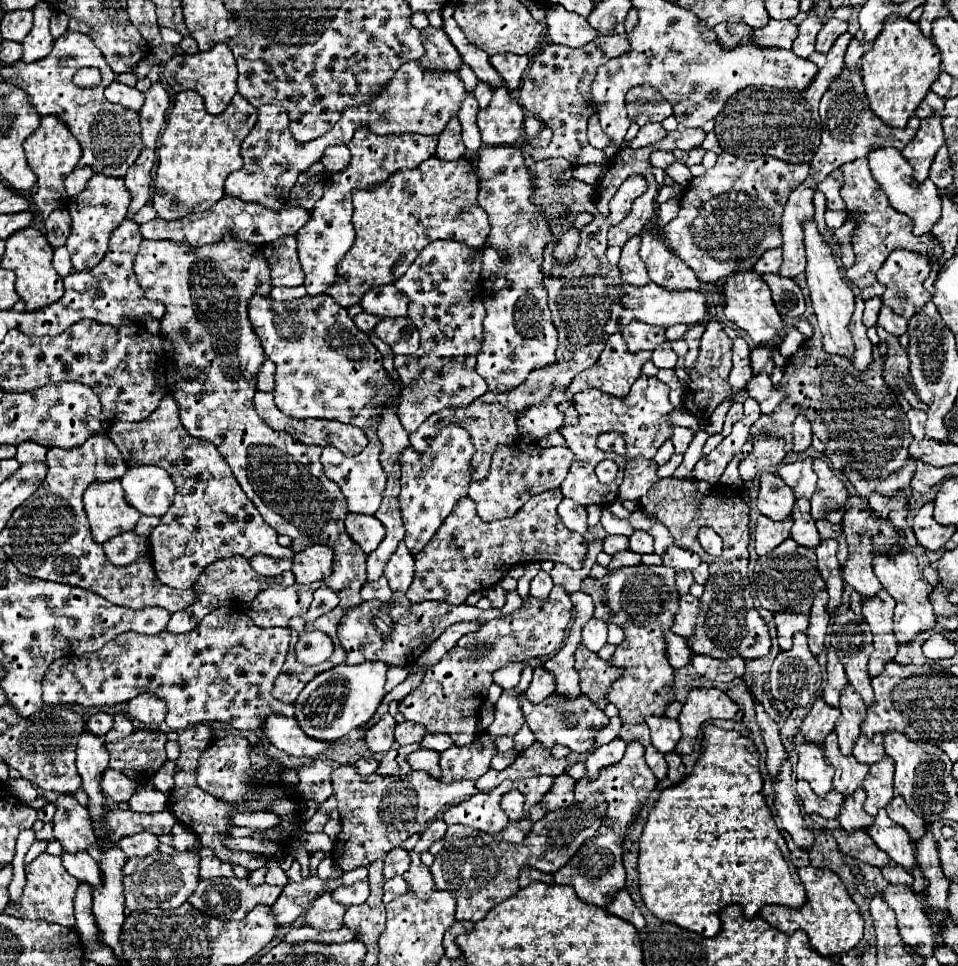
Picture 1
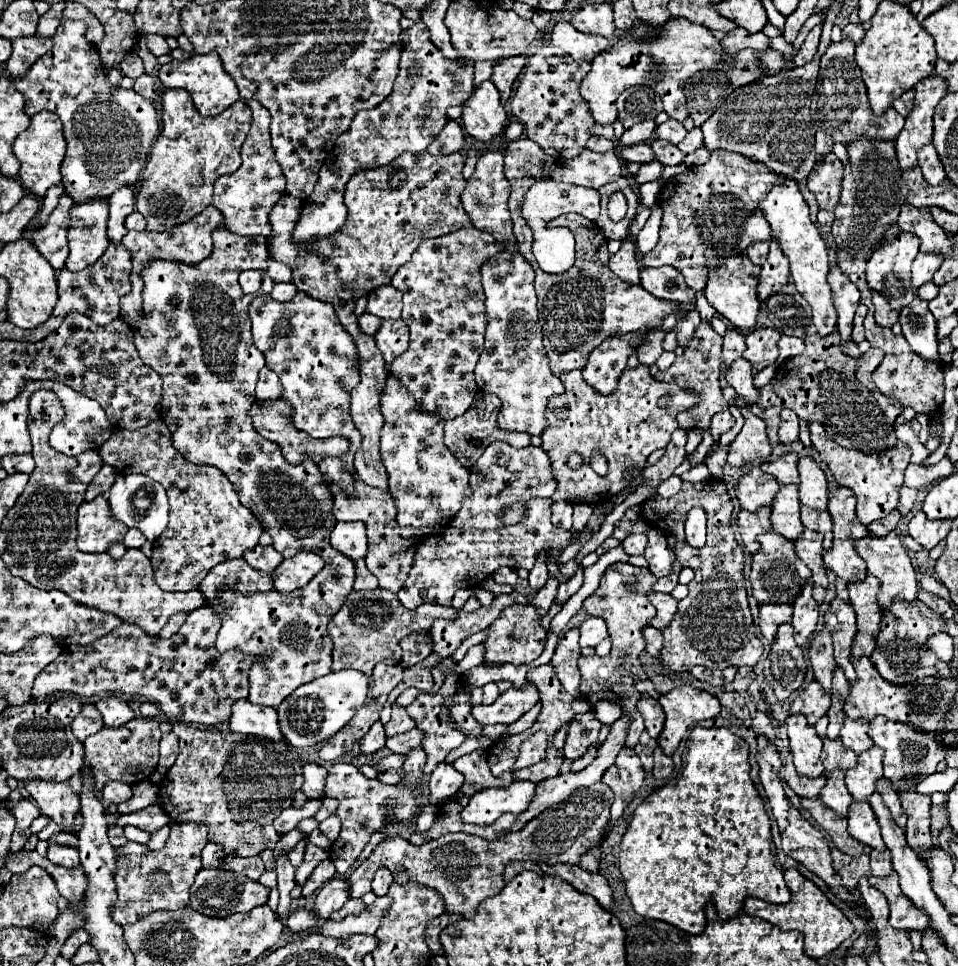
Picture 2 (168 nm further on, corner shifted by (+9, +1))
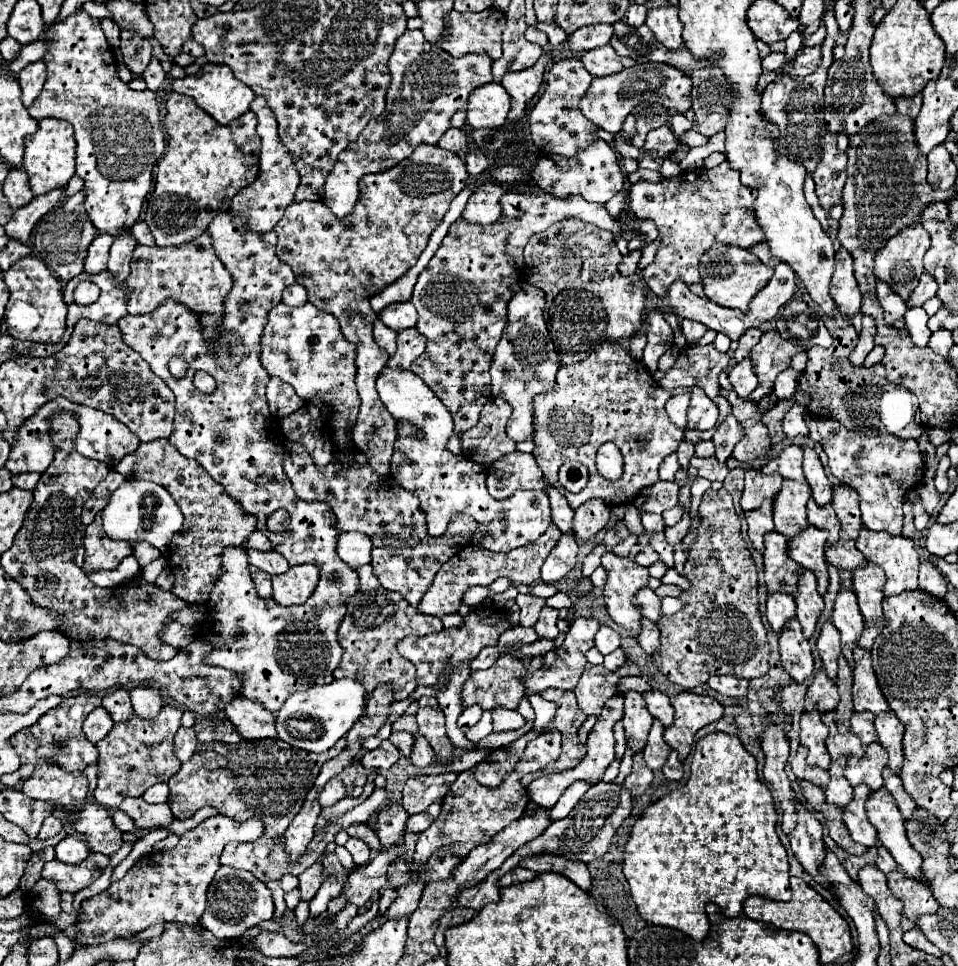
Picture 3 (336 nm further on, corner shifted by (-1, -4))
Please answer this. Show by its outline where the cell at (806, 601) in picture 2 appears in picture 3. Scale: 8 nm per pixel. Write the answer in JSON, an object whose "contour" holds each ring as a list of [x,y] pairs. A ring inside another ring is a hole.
{"contour":[[[807,571],[801,575],[799,579],[799,595],[795,599],[797,603],[797,621],[803,627],[803,635],[805,639],[811,639],[817,619],[825,607],[823,597],[817,593],[817,579],[813,575],[813,571]]]}

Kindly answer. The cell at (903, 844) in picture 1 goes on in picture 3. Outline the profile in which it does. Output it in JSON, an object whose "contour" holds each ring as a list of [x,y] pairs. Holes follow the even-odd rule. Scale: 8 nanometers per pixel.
{"contour":[[[857,785],[853,789],[853,801],[843,809],[845,811],[845,825],[849,827],[849,833],[853,841],[865,845],[865,847],[875,847],[877,845],[877,829],[869,823],[865,815],[865,803],[869,799],[871,789],[865,785]]]}

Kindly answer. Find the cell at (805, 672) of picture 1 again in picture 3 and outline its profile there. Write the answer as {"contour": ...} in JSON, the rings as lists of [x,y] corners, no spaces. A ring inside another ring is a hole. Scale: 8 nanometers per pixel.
{"contour":[[[797,619],[785,623],[779,635],[779,653],[783,669],[795,683],[803,683],[805,679],[811,677],[813,655],[807,639],[801,633],[801,625],[797,623]]]}

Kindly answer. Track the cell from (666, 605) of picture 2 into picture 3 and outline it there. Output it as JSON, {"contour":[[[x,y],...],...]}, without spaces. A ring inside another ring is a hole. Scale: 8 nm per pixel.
{"contour":[[[649,587],[641,589],[637,593],[637,597],[635,597],[635,605],[639,605],[643,609],[643,617],[653,621],[655,625],[661,621],[661,617],[663,617],[663,613],[661,613],[661,597],[653,589],[649,589]]]}

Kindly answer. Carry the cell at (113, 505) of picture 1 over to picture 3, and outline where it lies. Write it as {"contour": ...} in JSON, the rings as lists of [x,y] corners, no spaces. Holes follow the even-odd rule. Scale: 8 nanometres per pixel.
{"contour":[[[97,513],[93,523],[87,525],[83,545],[85,545],[85,569],[87,571],[115,569],[123,557],[133,553],[129,541],[109,539],[109,535],[101,531],[101,513]]]}

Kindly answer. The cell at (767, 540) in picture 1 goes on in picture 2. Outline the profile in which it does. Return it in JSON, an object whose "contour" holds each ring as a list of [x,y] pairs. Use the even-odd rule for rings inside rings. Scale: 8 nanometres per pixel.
{"contour":[[[763,506],[763,508],[759,508],[757,512],[741,510],[739,516],[737,516],[737,524],[739,524],[741,540],[743,540],[745,548],[747,548],[751,554],[755,554],[755,552],[759,550],[759,542],[757,542],[755,538],[771,528],[769,514],[771,514],[771,510],[769,510],[767,506]]]}

